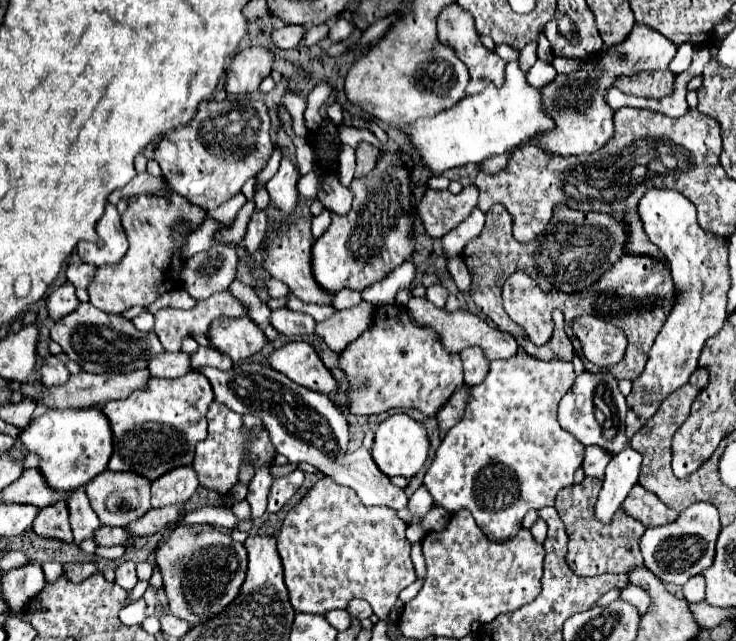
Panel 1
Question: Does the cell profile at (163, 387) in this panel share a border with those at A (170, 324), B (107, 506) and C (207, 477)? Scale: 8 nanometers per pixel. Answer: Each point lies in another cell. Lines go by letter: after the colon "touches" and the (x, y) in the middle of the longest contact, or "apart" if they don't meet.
A: apart
B: touches (131, 471)
C: touches (207, 433)

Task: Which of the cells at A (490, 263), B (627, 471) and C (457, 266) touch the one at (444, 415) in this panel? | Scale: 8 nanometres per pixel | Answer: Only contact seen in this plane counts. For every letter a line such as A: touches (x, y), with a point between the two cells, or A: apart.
A: apart
B: apart
C: apart

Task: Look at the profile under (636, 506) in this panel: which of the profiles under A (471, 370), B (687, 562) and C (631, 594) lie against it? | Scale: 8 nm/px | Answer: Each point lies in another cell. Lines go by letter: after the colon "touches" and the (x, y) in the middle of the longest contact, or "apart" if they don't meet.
A: apart
B: touches (663, 524)
C: apart

